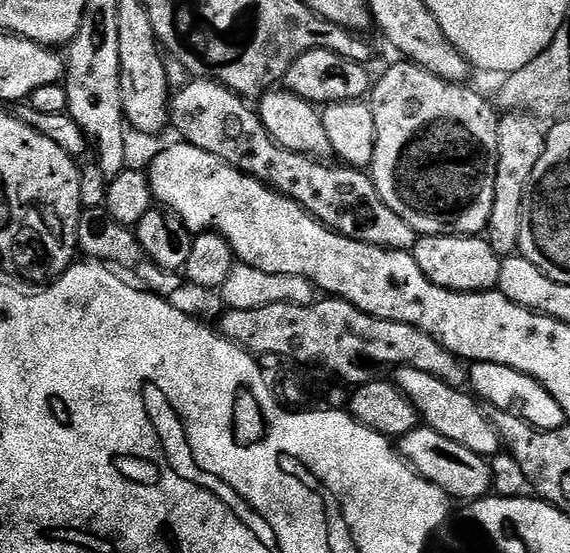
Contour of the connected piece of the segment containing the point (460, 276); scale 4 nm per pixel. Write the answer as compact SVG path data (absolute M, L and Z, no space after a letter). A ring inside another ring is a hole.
M422 236L417 245L413 247L415 262L419 262L419 270L427 274L435 286L443 286L452 292L491 292L497 288L499 282L499 270L502 257L495 254L495 250L489 245L488 239L476 236Z

